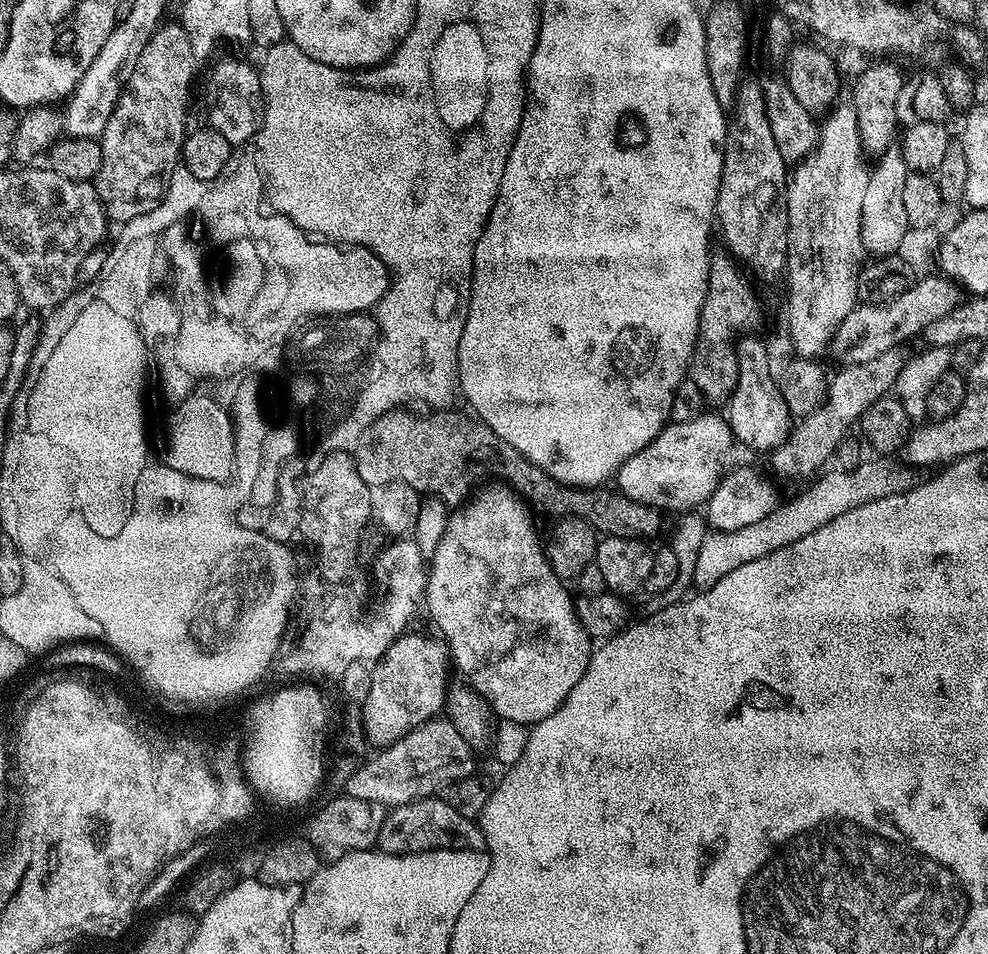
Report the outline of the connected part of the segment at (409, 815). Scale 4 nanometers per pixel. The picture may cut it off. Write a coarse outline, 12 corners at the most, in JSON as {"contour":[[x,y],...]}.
{"contour":[[443,798],[393,807],[375,847],[409,856],[485,851],[476,820]]}

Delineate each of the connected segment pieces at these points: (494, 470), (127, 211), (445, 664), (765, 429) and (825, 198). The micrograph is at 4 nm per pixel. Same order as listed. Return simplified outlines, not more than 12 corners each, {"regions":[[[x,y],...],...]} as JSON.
{"regions":[[[467,411],[382,414],[354,459],[463,505],[487,476],[536,514],[652,538],[659,509],[555,480]],[[161,23],[98,137],[112,222],[160,204],[198,61]],[[412,630],[374,668],[363,734],[394,743],[445,707],[448,646]],[[760,338],[735,341],[727,401],[737,443],[770,452],[792,417]],[[840,102],[788,178],[795,355],[857,307],[870,164]]]}

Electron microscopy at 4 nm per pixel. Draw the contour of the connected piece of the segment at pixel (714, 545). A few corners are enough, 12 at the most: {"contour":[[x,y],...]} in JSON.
{"contour":[[862,462],[817,475],[760,522],[709,531],[692,588],[755,562],[838,514],[898,494],[898,473]]}

